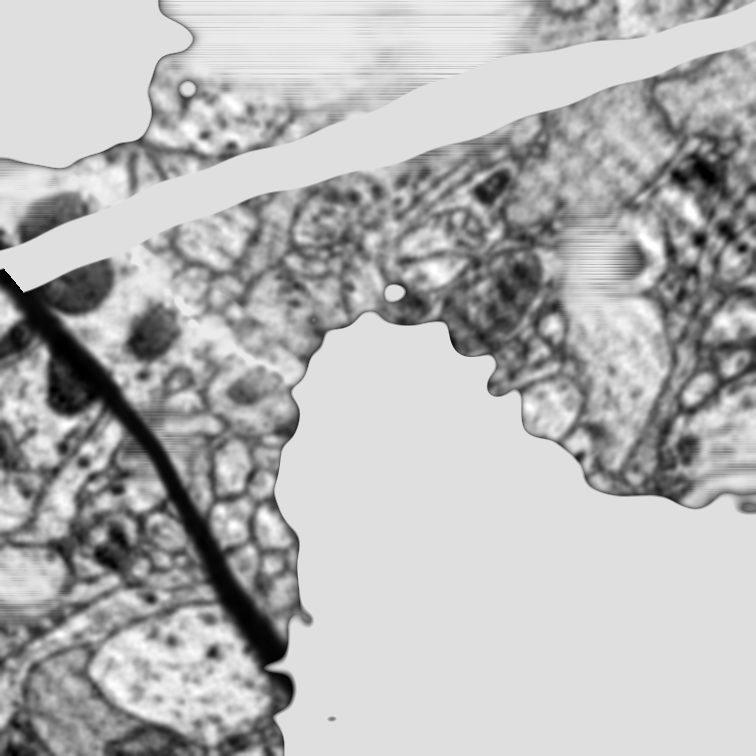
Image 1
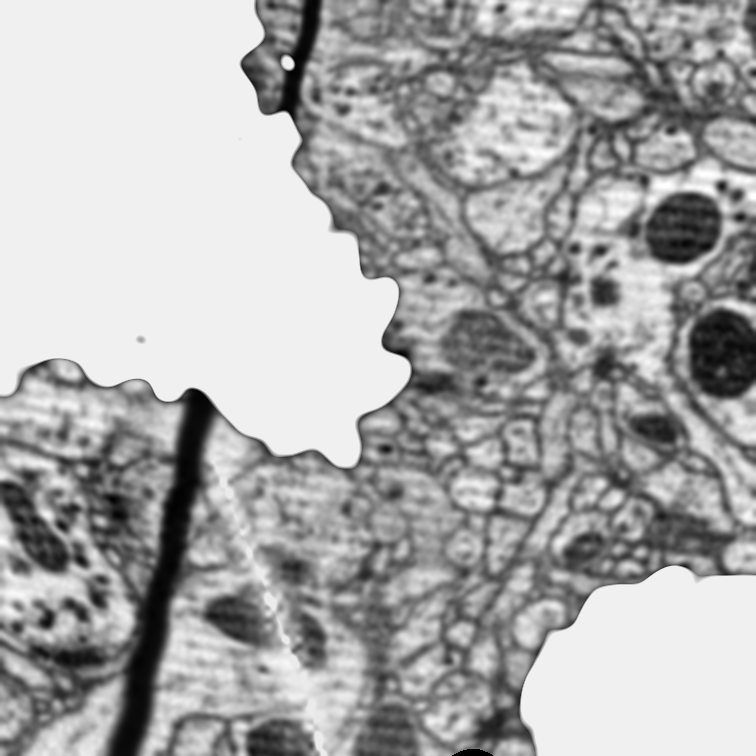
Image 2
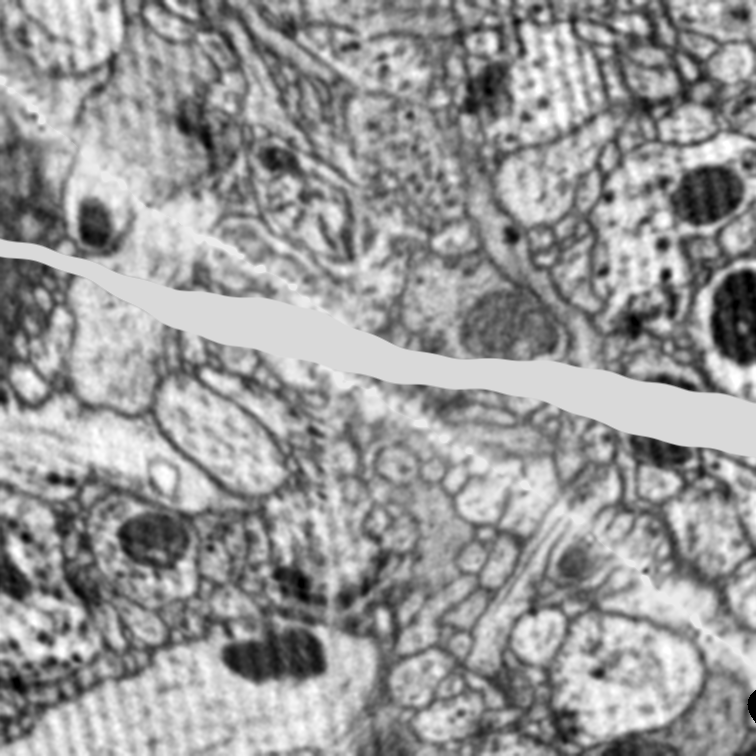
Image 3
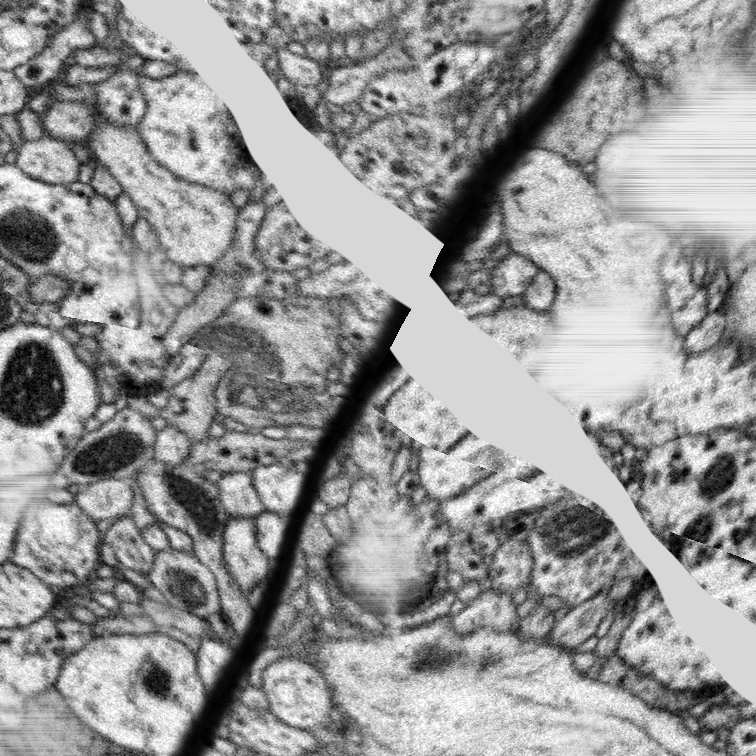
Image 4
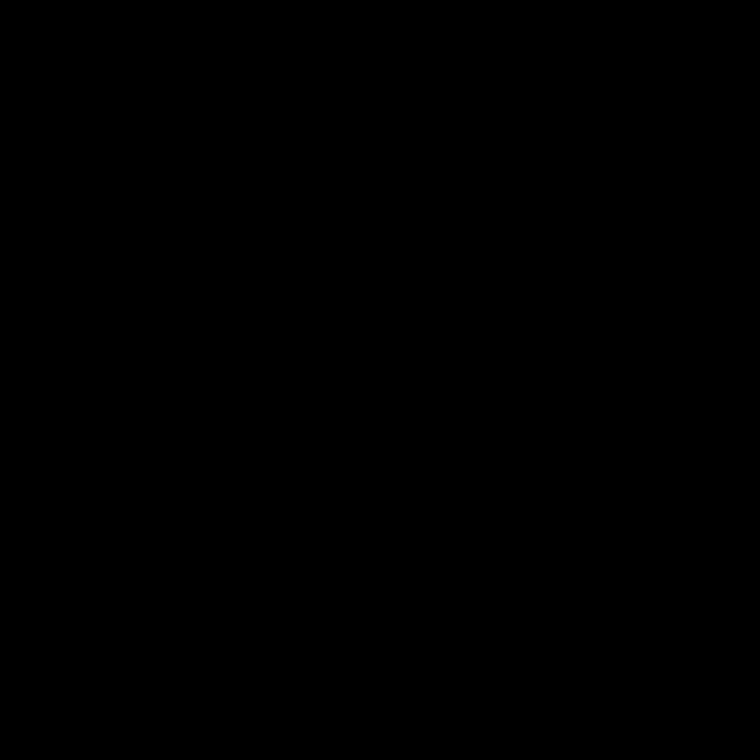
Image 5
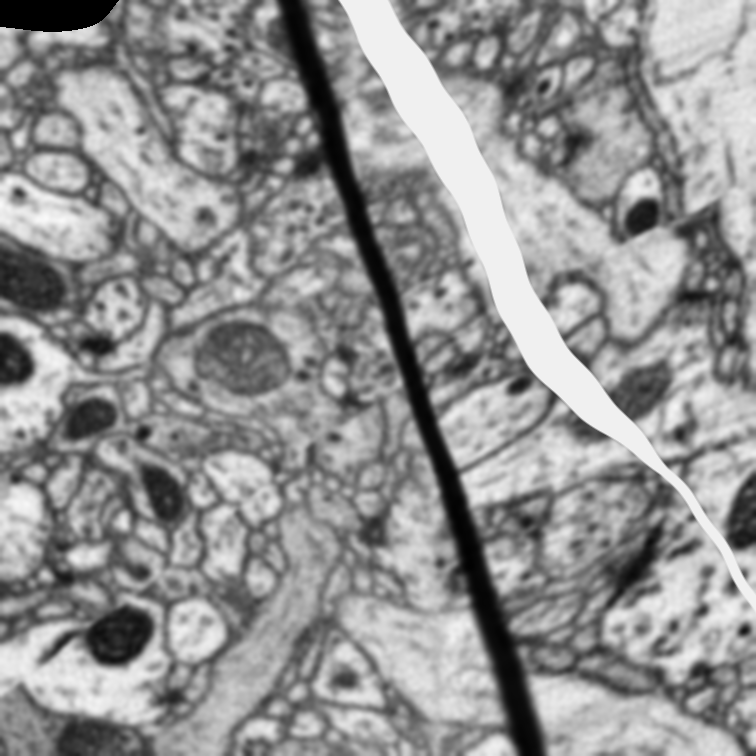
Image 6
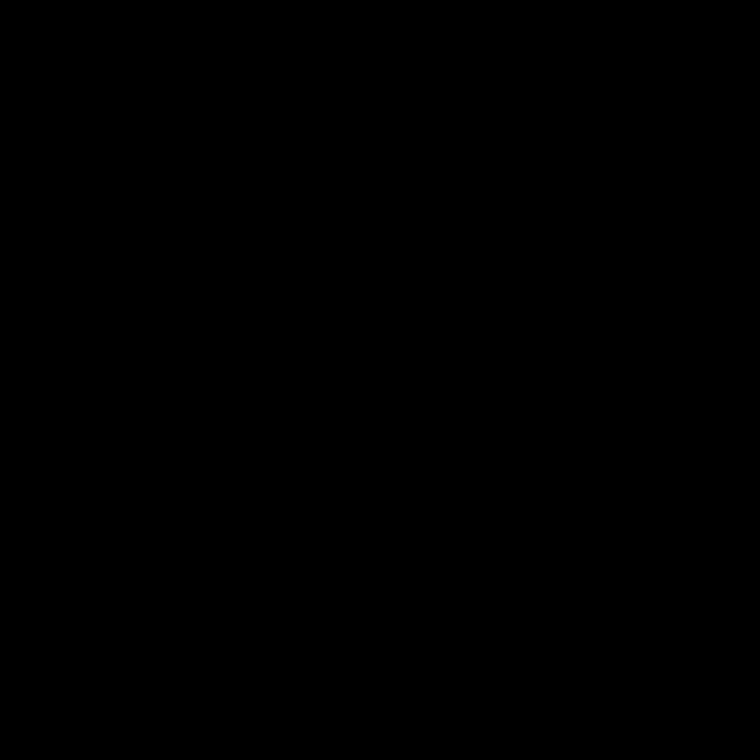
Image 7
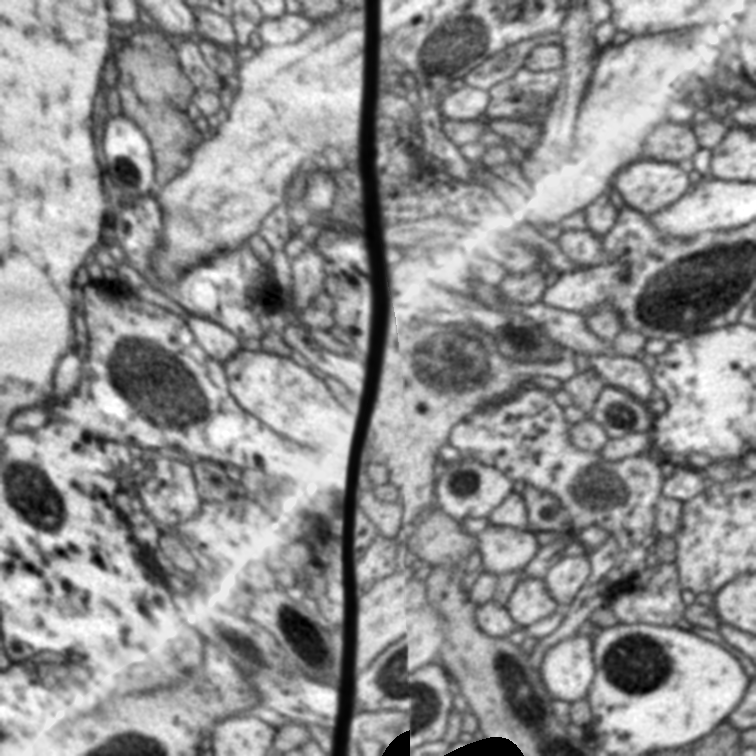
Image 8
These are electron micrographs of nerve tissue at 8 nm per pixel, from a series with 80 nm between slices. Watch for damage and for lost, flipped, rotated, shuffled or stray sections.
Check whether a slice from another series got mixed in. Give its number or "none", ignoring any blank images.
none

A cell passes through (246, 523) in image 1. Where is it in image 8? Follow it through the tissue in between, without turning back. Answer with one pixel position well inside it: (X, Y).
(529, 602)

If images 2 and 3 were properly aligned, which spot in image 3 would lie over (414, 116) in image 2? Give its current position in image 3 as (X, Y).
(453, 77)

